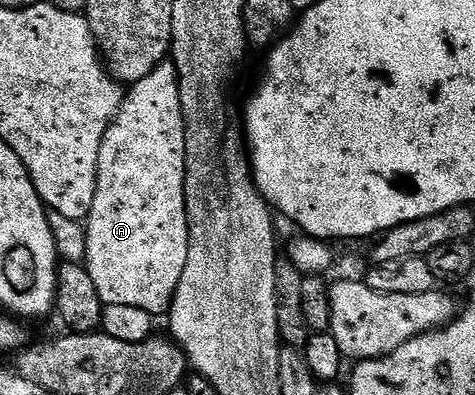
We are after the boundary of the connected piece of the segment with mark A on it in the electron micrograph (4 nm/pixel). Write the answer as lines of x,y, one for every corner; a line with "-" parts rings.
168,60
157,64
157,68
153,68
145,80
130,87
118,116
111,122
101,146
97,196
85,225
54,212
47,216
60,259
63,262
85,263
89,276
93,276
93,284
97,284
97,296
101,296
104,306
126,304
141,308
141,312
149,312
152,316
166,315
170,311
189,256
186,175
187,137
179,73
175,63

